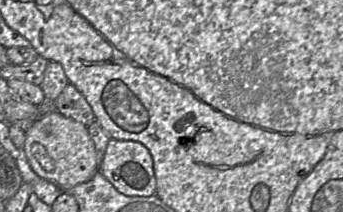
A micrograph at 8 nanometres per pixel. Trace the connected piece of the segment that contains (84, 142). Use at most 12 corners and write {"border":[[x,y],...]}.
{"border":[[44,109],[23,146],[63,191],[99,163],[88,127]]}

